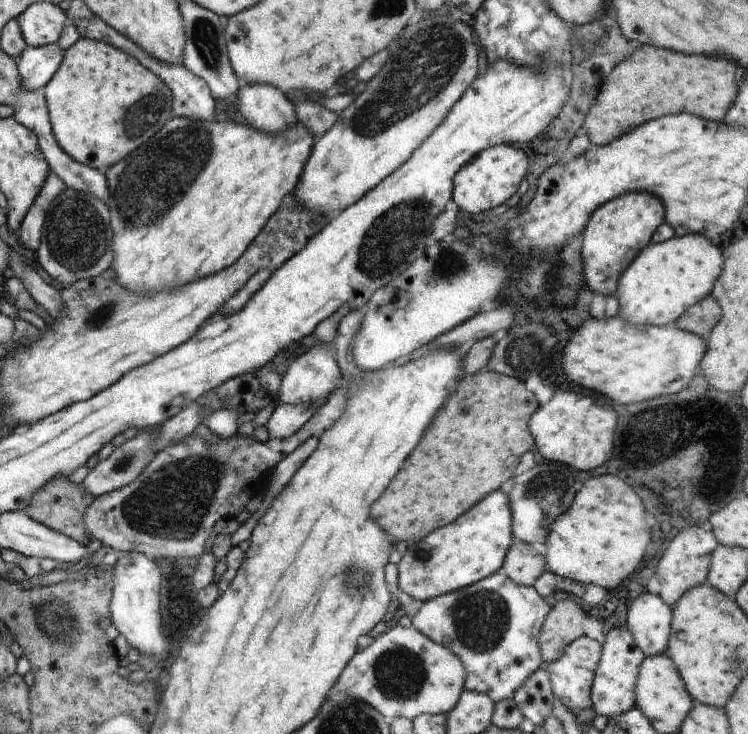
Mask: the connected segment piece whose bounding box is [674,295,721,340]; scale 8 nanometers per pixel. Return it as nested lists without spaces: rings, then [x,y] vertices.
[[[710,295],[686,310],[674,324],[680,330],[686,330],[707,340],[711,330],[720,322],[720,318],[720,306]]]

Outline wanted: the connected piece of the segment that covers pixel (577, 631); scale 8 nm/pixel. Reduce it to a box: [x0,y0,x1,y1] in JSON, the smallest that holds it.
[538,599,586,663]

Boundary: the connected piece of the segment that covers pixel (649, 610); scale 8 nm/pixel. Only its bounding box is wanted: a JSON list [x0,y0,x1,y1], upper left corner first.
[627,593,672,657]

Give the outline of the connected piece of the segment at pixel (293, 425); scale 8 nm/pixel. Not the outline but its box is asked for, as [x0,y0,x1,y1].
[265,404,318,440]

